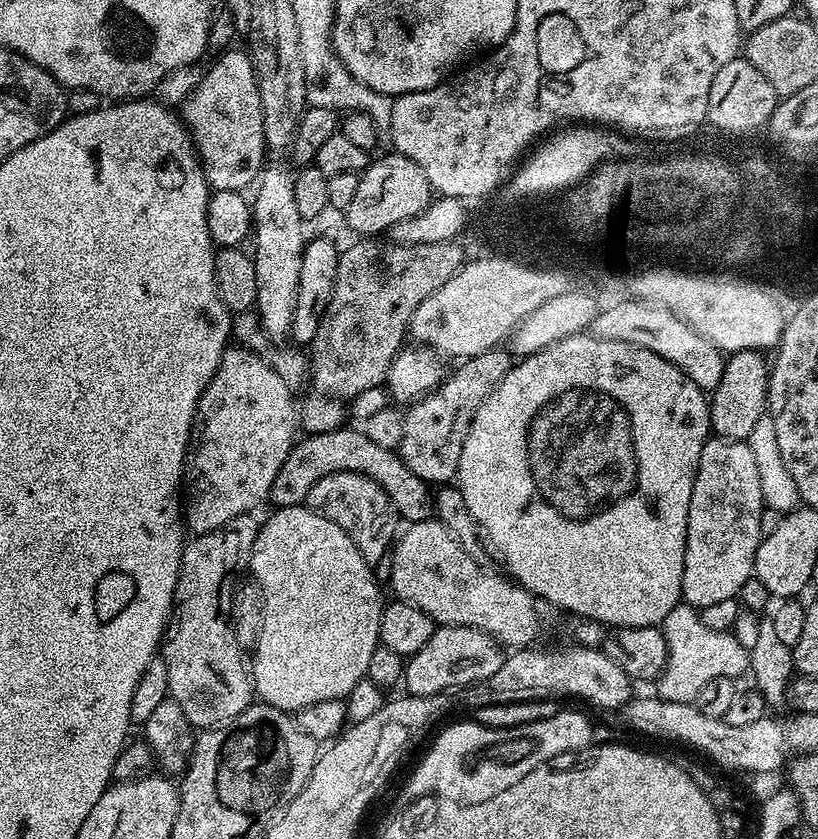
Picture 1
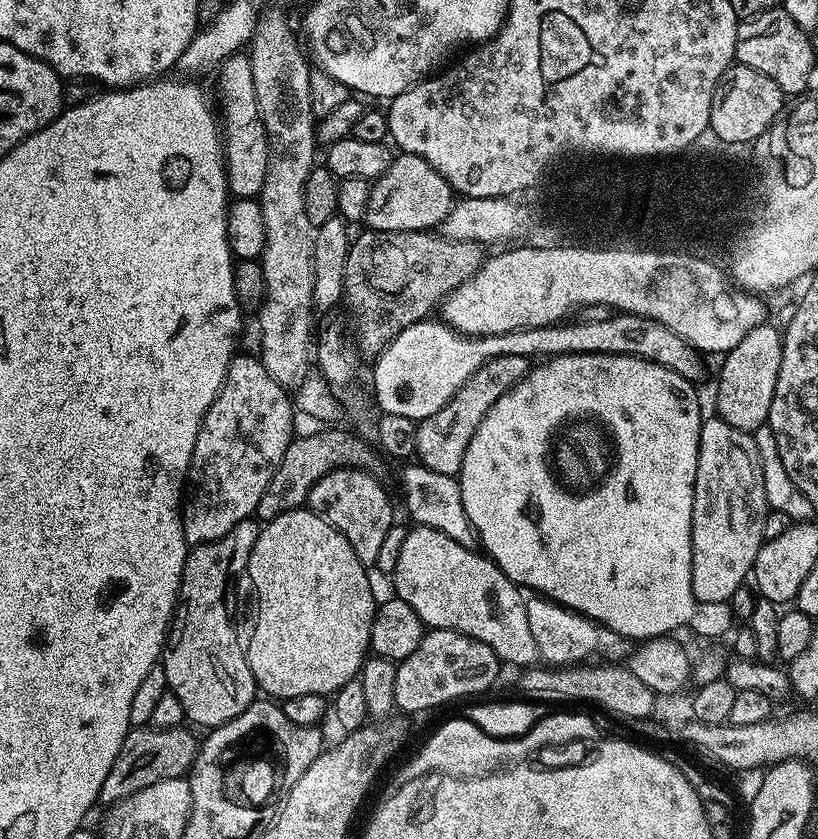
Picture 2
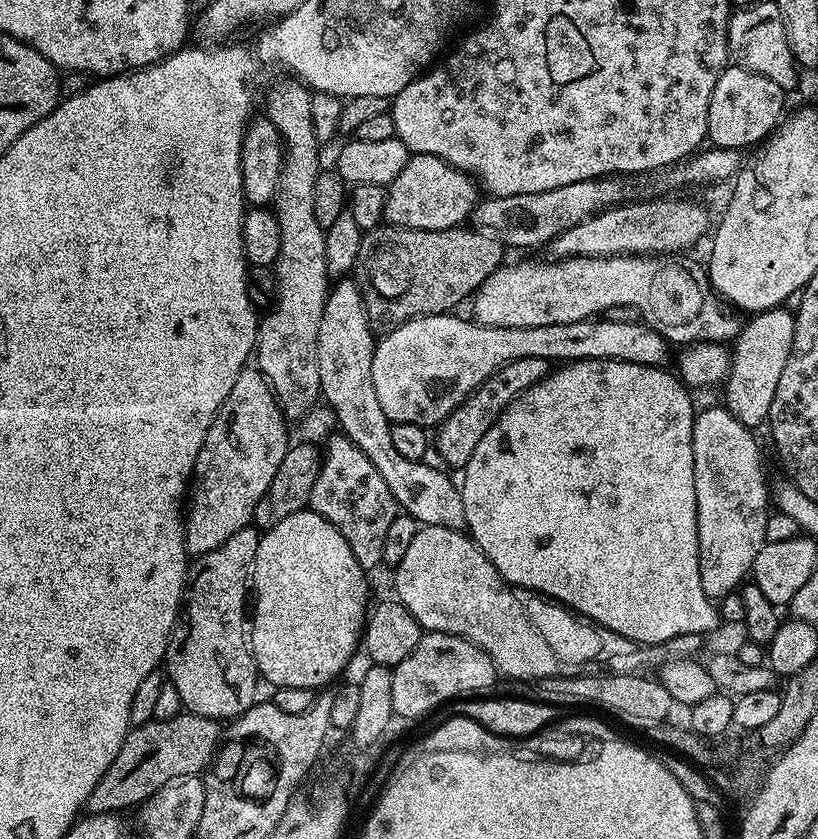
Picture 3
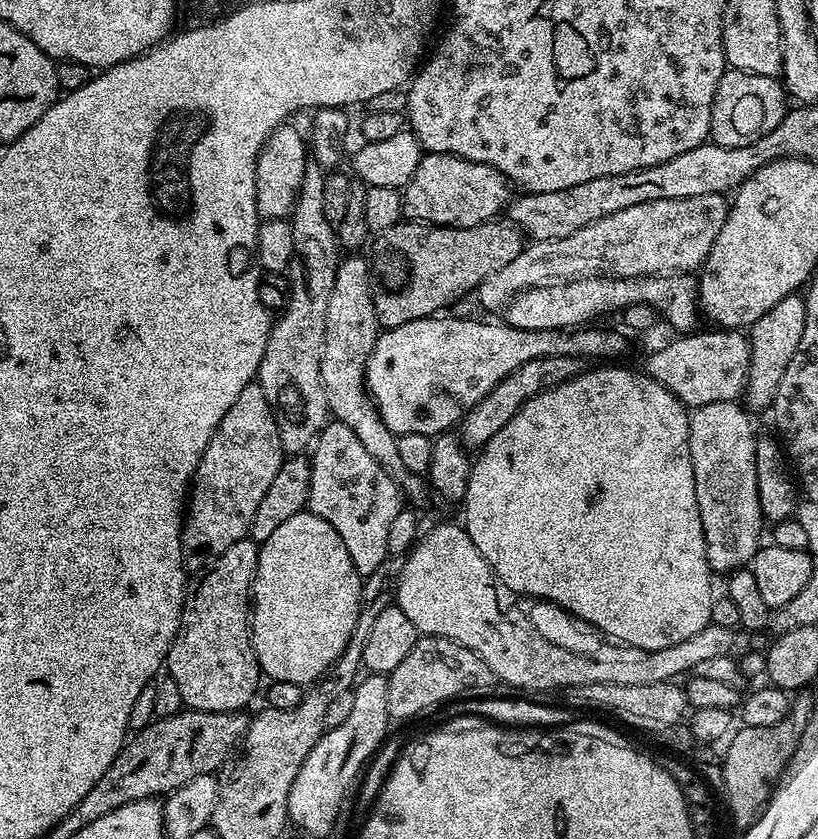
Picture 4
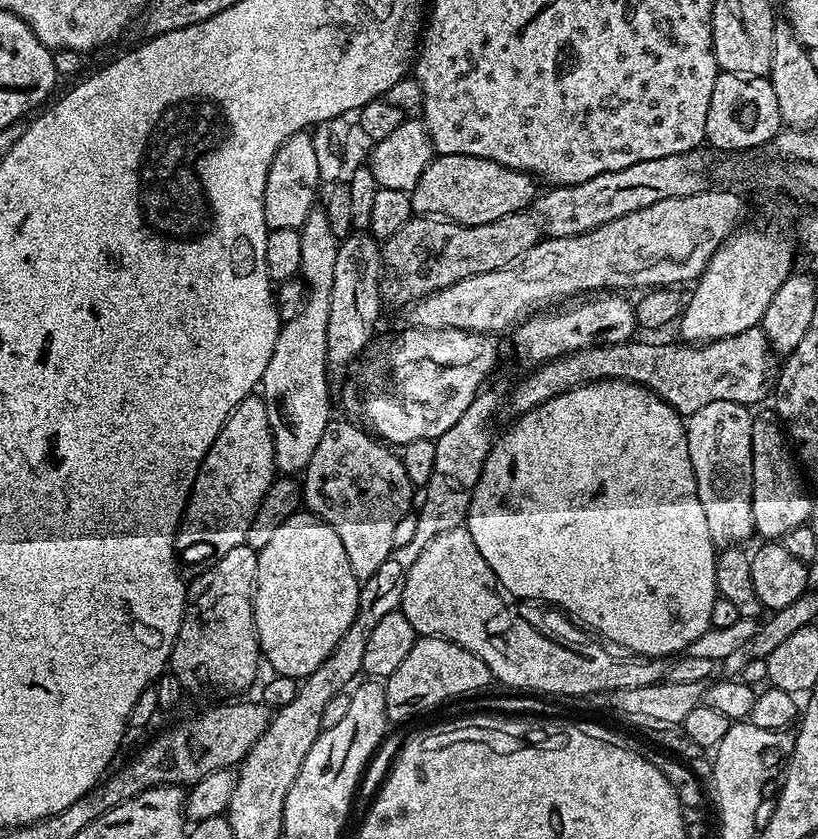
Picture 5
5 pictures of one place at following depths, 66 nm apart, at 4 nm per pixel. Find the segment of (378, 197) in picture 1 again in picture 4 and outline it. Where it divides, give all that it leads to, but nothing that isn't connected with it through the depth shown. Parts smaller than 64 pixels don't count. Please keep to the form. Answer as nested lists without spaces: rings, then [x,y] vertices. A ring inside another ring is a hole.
[[[428,152],[421,155],[418,166],[402,188],[402,212],[412,222],[472,228],[485,223],[491,212],[505,207],[509,196],[504,184],[505,177],[485,164],[474,164],[446,152]]]

